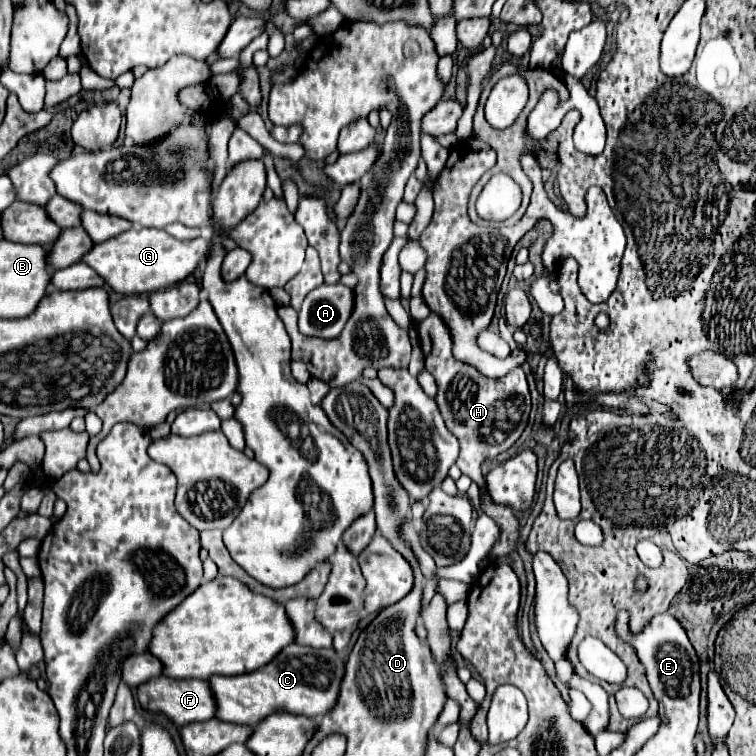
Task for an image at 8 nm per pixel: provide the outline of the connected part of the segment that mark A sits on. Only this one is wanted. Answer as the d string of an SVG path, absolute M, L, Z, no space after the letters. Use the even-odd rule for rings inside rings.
M324 283L306 295L298 311L298 329L308 337L334 339L346 325L352 305L354 293L348 287Z

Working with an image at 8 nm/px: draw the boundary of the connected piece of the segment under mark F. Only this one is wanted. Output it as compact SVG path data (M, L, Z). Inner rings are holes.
M170 677L150 679L136 689L136 699L144 711L160 713L178 727L192 721L208 721L214 717L214 697L210 693L208 681L200 679L170 679Z

